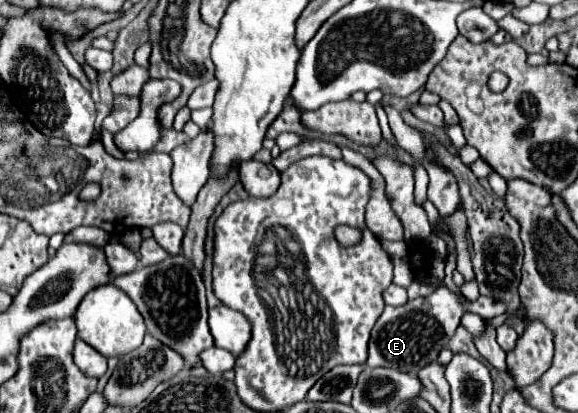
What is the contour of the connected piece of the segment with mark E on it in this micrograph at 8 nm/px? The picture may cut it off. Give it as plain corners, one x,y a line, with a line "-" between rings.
440,285
432,295
424,299
408,301
402,307
386,307
378,317
370,341
368,341
368,367
392,367
410,375
416,375
422,367
434,363
438,353
448,345
448,339
454,335
460,325
460,317
464,311
478,313
482,319
496,317
506,313
504,301
494,301
492,297
478,297
478,301
470,303
468,299
460,299
444,285

